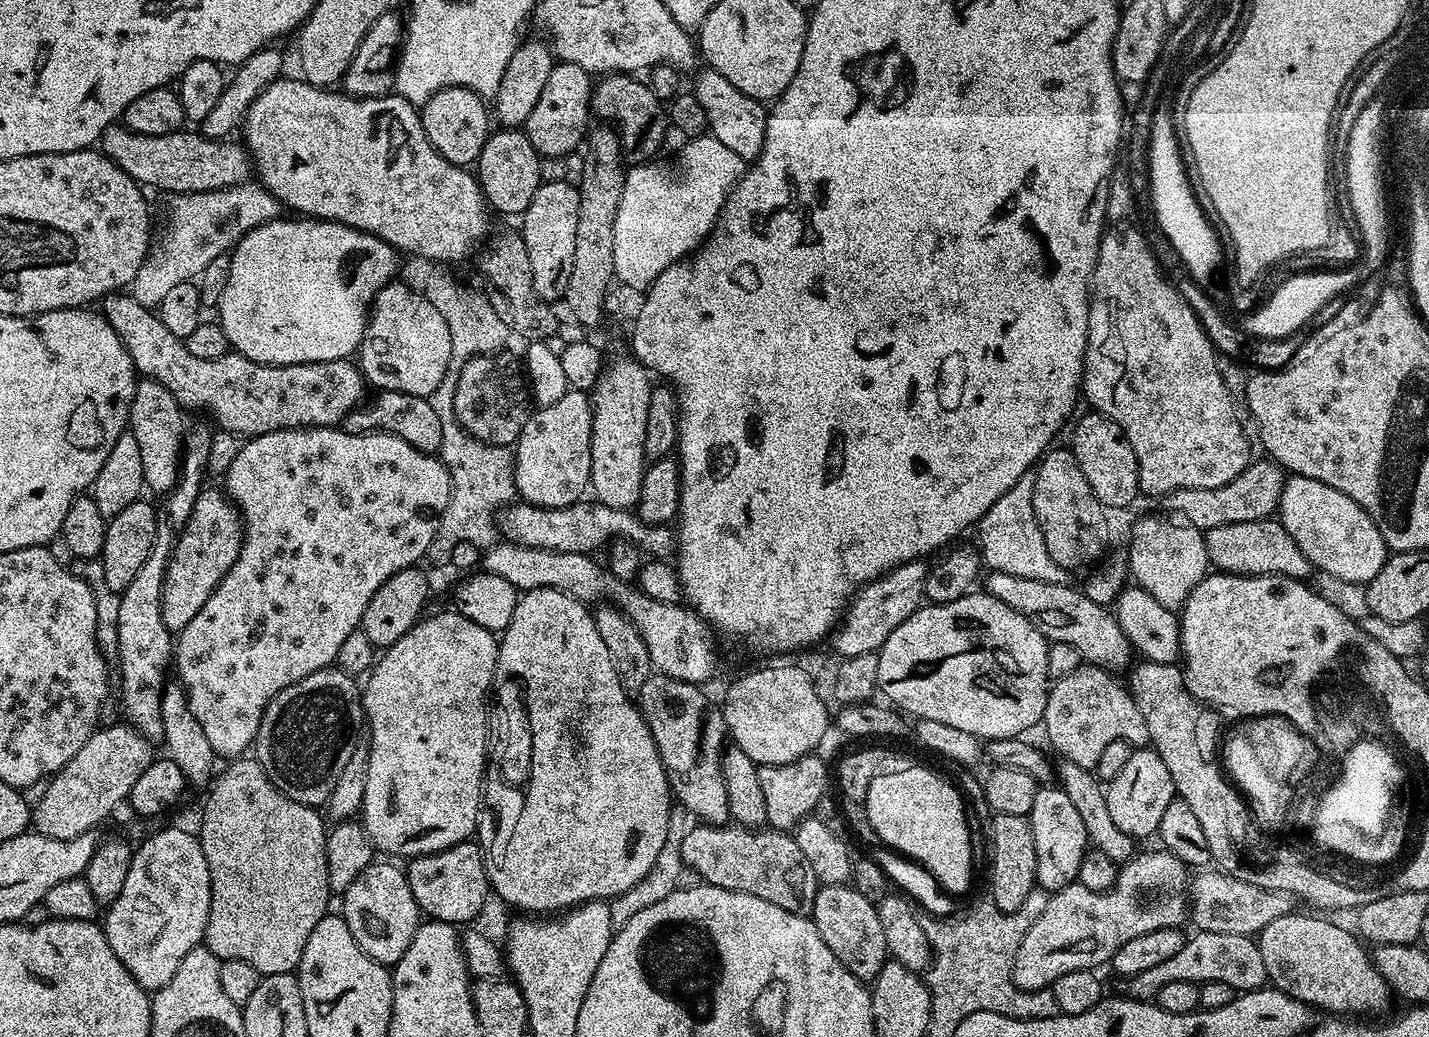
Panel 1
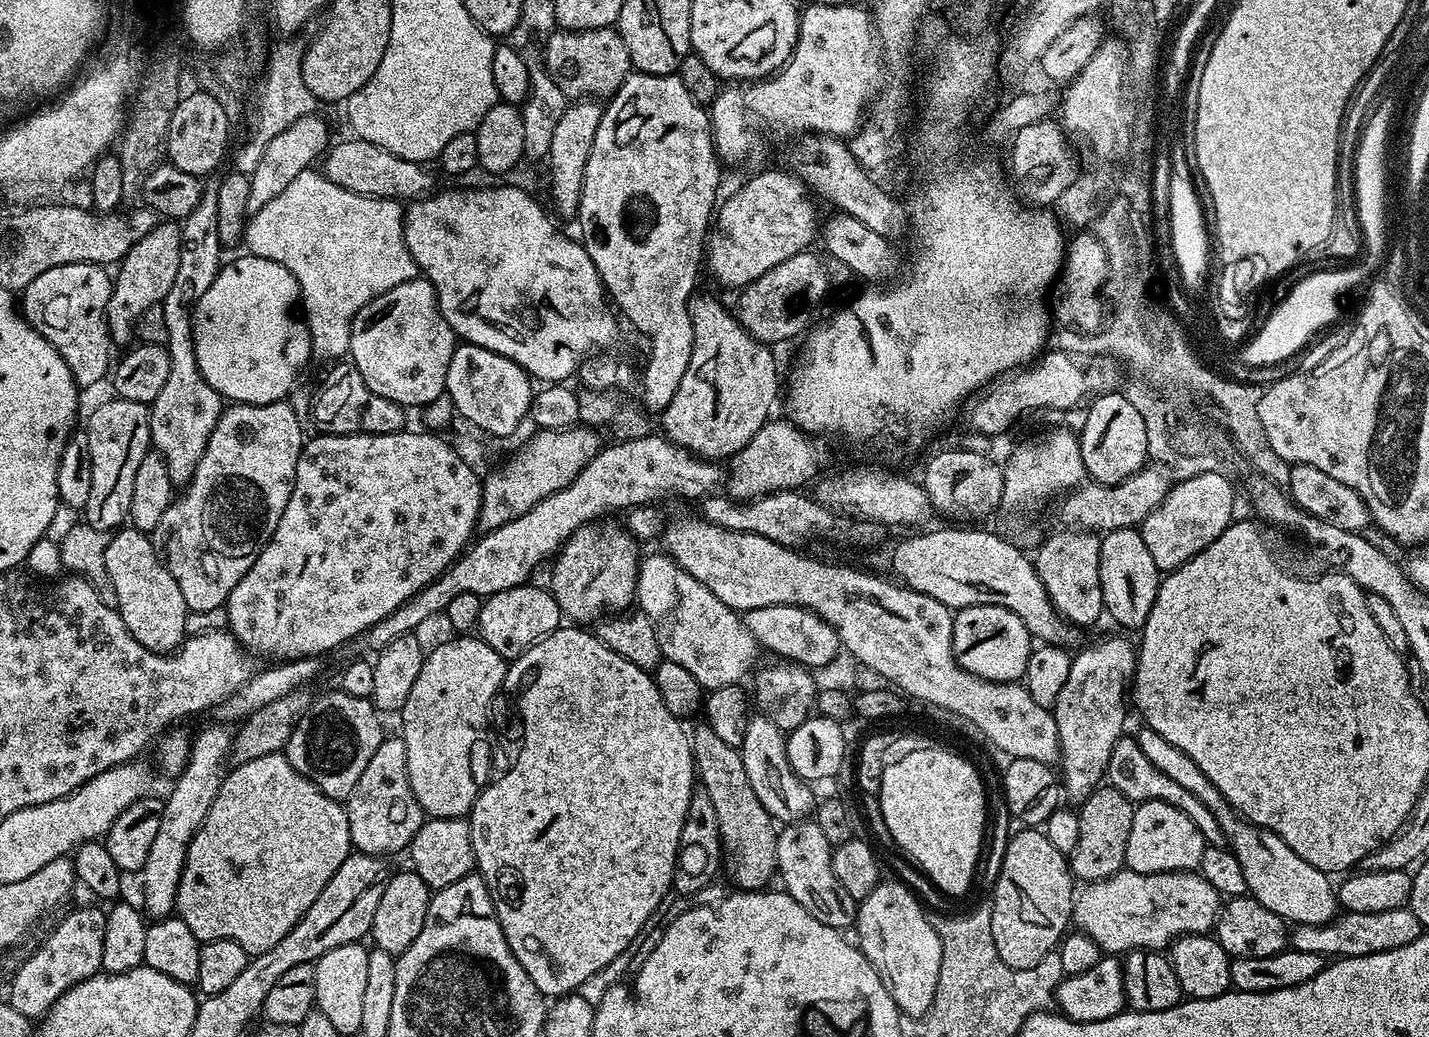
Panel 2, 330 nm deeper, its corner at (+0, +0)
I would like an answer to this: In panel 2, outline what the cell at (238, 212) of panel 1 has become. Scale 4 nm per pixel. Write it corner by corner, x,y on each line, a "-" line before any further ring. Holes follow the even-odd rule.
314,171
298,174
298,178
294,178
286,190
250,216
243,243
248,244
247,251
251,255
278,262
286,266
290,274
294,274
300,287
302,319
308,325
313,357
317,361
336,362
349,355
350,334
356,315
371,300
386,294
386,290
394,290
394,286
402,286
402,282
417,279
418,269
406,246
401,201
342,190
342,186
334,186
323,171

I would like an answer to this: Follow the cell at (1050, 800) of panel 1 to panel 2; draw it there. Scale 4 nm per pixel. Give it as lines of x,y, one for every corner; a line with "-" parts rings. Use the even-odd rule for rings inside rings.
1104,636
1093,644
1088,644
1080,653
1072,656
1072,665
1063,683
1062,692
1057,702
1050,709
1054,722
1058,726
1058,742
1060,743
1060,759
1058,772
1062,777
1062,788
1075,802
1083,802
1090,793
1101,787
1105,779
1108,763
1110,762
1110,750
1125,735
1124,728
1124,700
1126,704
1126,689
1133,679
1136,671
1137,649
1124,636

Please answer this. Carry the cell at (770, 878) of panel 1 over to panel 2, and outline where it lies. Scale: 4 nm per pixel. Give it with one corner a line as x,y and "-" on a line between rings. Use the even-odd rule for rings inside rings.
700,722
696,729
691,729
692,754
696,766
696,775
702,785
702,791
710,794
710,802
714,802
714,811
718,814
720,842
722,845
722,868
740,890
760,890
771,876
777,875
776,870
776,834
777,825
772,815
758,802
758,794
754,794
754,786
750,786
750,778
746,778
746,766
742,766
739,748
730,746
714,734
714,730
706,722

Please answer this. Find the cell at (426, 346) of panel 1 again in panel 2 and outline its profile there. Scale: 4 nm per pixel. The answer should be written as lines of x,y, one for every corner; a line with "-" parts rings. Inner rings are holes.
417,278
402,282
402,286
394,286
394,290
386,290
386,294
371,300
356,315
352,323
348,351
351,363
358,370
358,374
362,374
366,386
374,390
374,394
382,394
382,398
390,398
405,406
423,406
445,395
446,370
450,370
450,358
457,343
456,333
440,313
440,303
436,301
436,287
426,279

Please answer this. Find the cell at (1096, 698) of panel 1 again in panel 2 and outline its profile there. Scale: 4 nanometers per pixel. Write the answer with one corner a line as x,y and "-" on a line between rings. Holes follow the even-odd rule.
1131,735
1121,736
1120,741
1114,746
1114,750
1110,750
1106,780
1110,787
1126,794
1126,798
1133,802
1157,800
1182,810
1182,814
1186,814
1186,818
1190,818
1190,822
1194,822
1194,826
1198,826
1205,845
1223,845
1225,843
1222,826
1218,826
1218,818
1214,818
1214,814
1210,814
1206,802
1198,802
1198,798
1194,794
1190,794
1190,790
1178,786
1178,782
1174,782
1174,778
1162,774
1162,770
1158,770
1158,766
1154,766
1154,762
1150,762
1150,758
1146,758
1146,754
1142,754
1142,746
1138,746
1138,742

